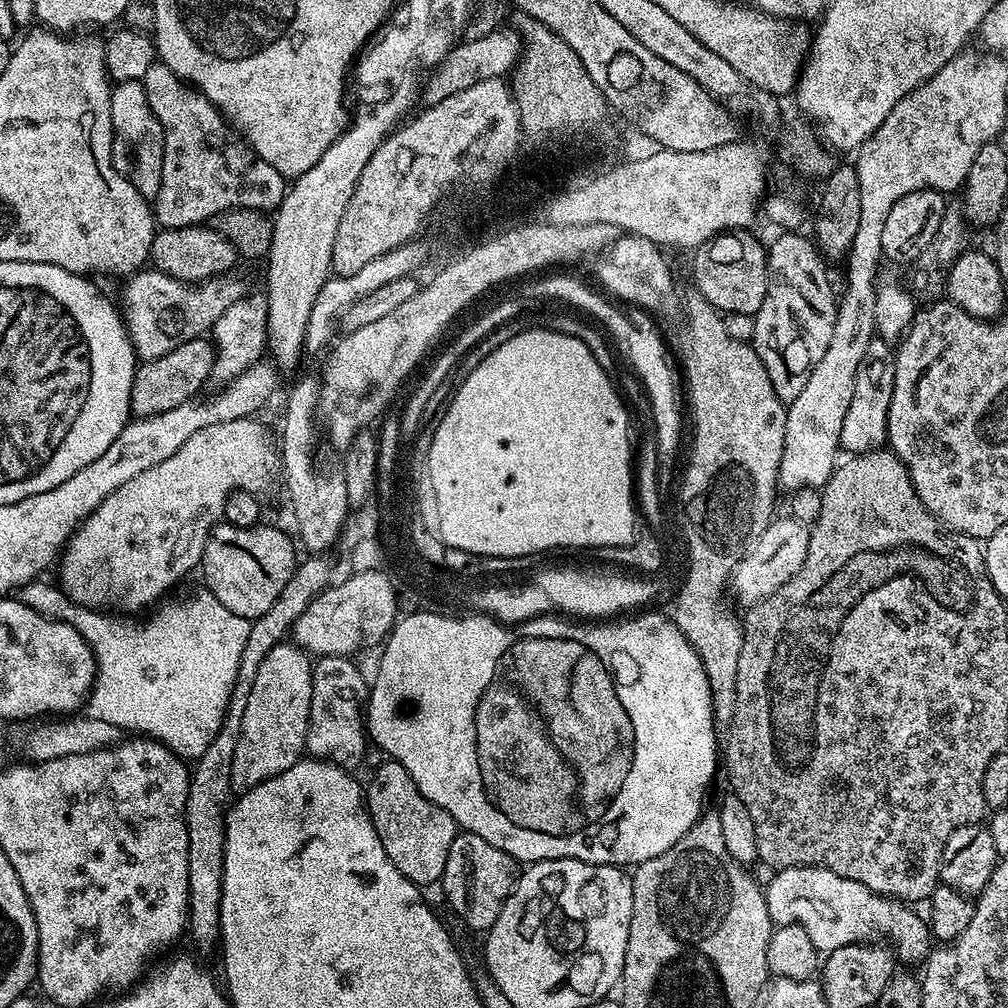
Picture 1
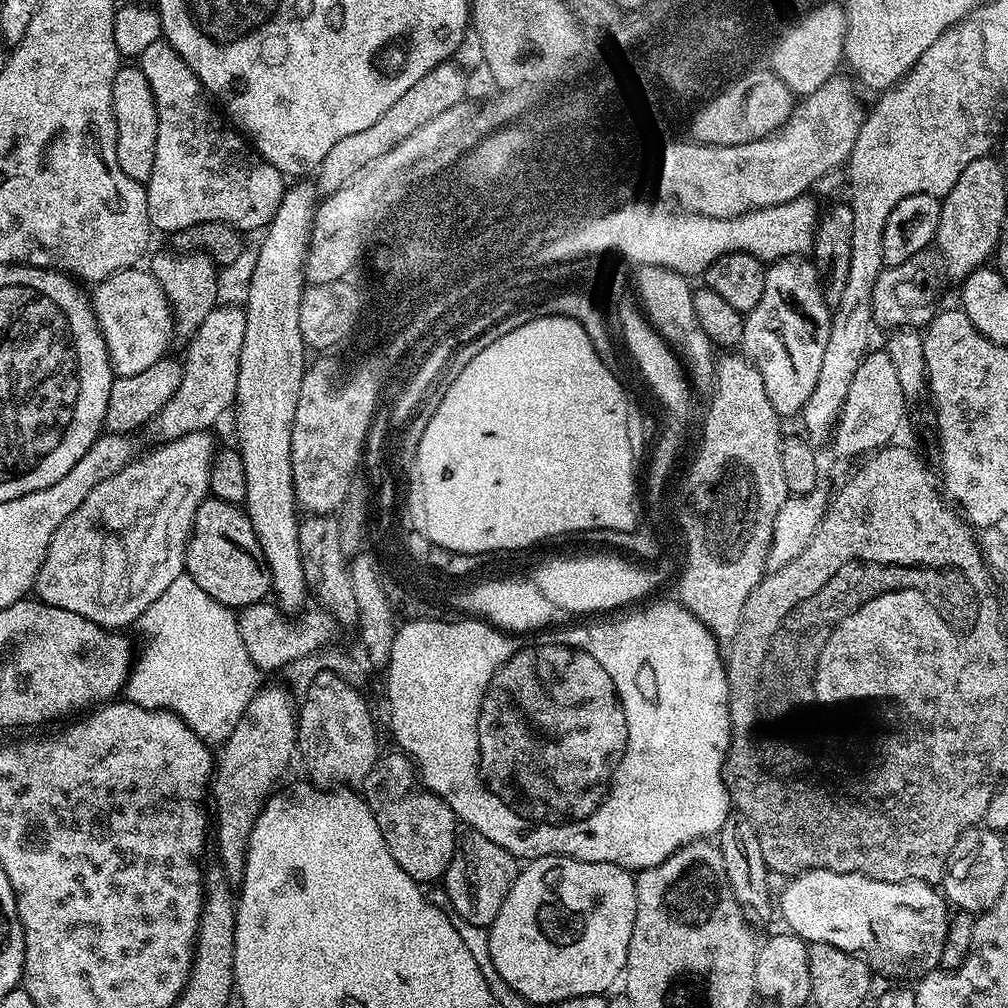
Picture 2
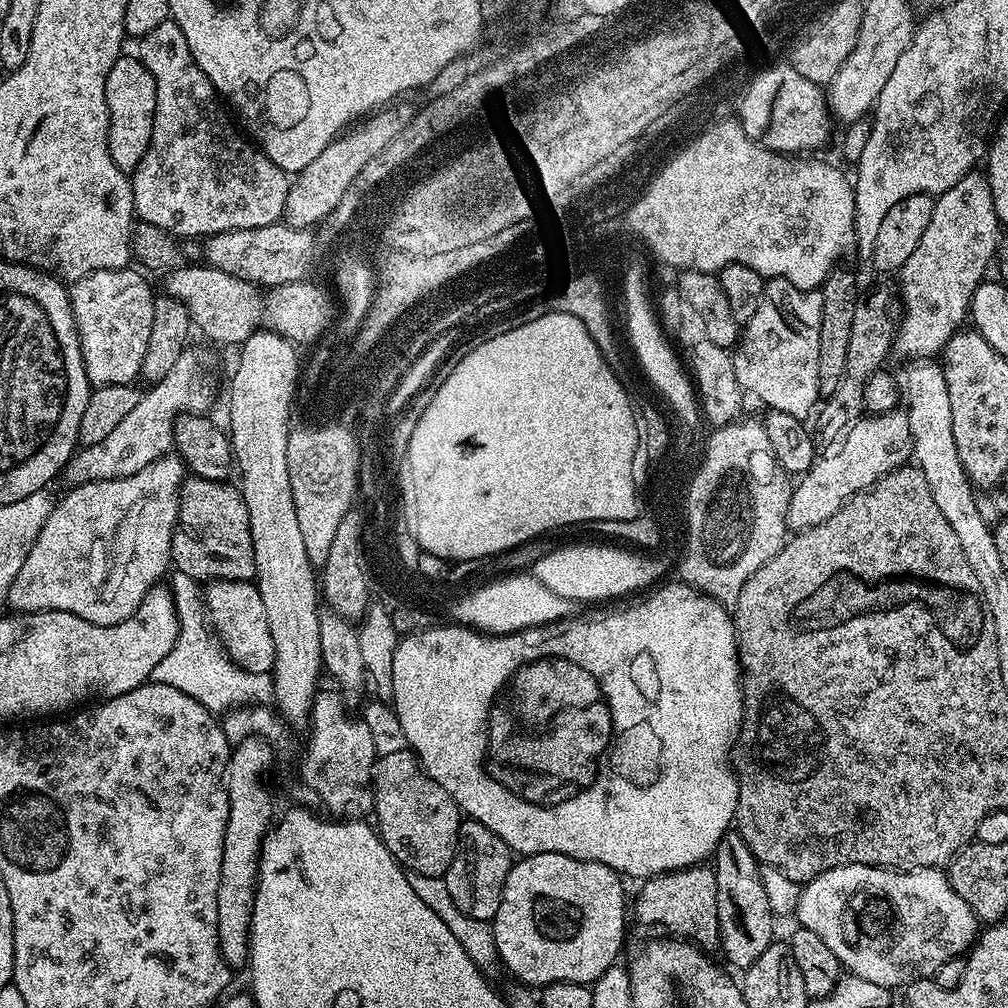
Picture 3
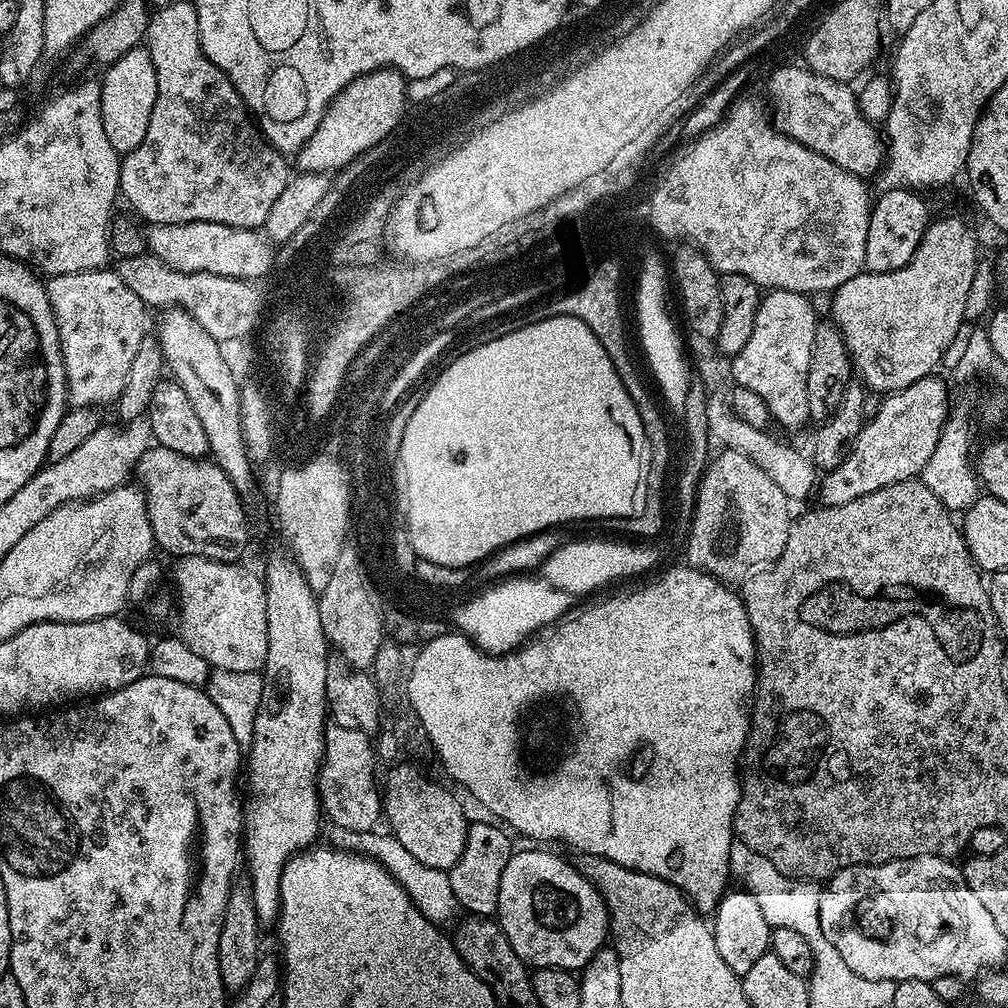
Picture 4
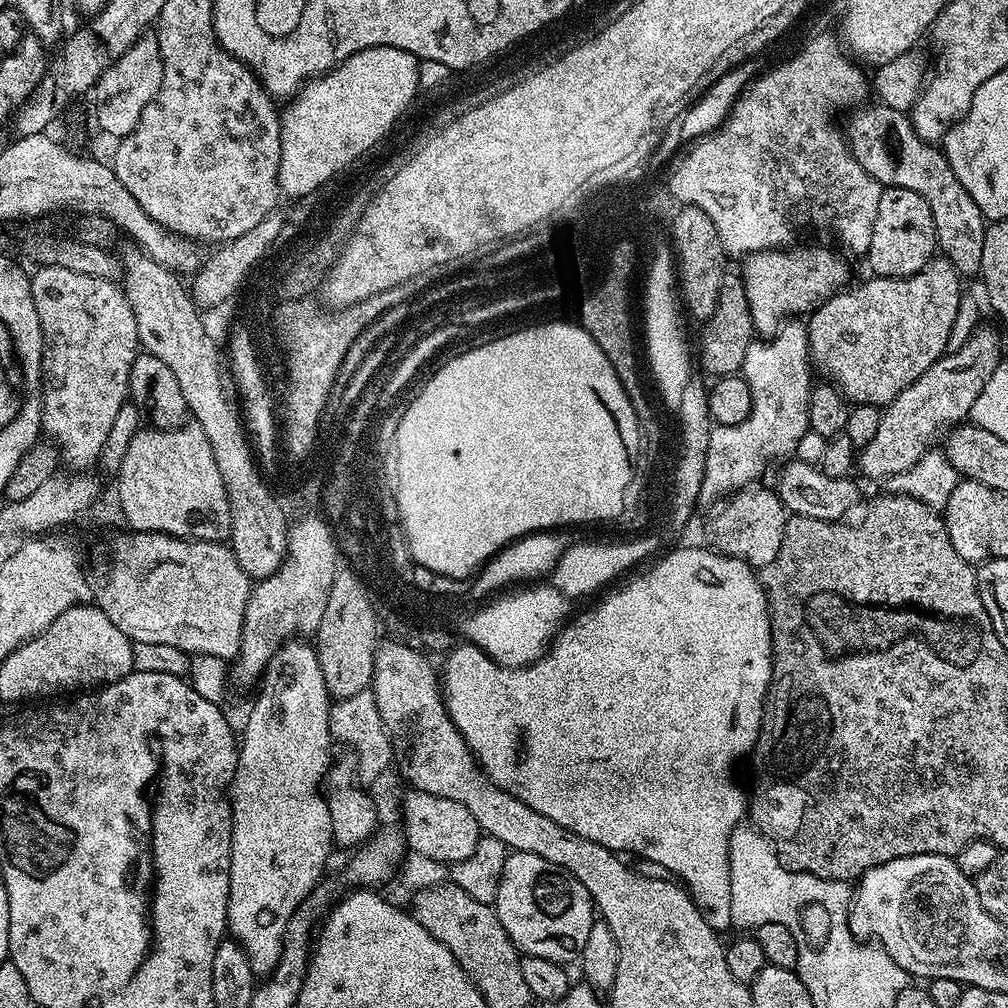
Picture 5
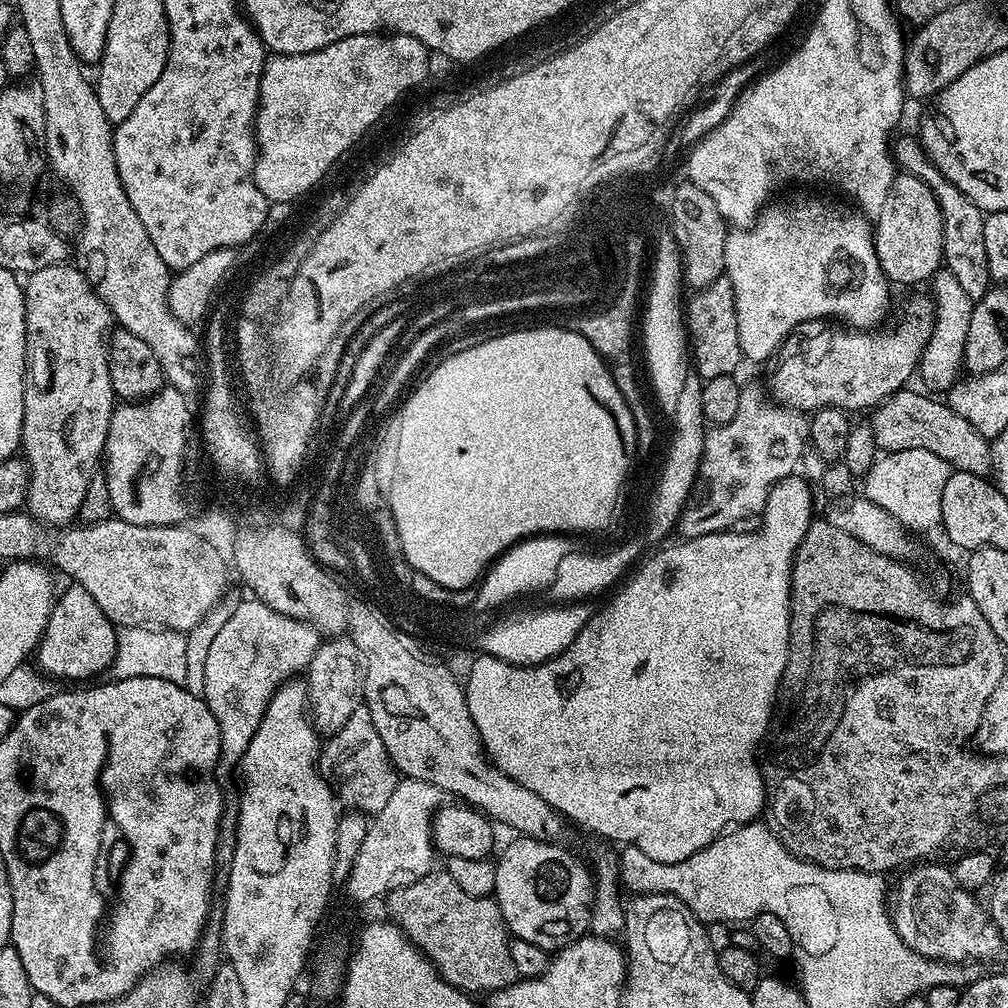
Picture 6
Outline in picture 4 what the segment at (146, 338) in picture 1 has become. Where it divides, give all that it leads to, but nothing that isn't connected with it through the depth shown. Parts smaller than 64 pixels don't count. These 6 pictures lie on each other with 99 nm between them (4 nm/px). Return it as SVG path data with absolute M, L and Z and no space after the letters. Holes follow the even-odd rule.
M114 270L49 276L46 287L62 346L69 405L78 408L115 405L126 386L138 346L149 335L149 309Z

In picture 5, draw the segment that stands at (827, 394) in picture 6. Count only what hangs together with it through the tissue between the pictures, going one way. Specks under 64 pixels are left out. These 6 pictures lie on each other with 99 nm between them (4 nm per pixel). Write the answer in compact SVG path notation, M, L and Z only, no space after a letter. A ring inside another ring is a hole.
M933 258L913 276L867 279L836 292L807 317L808 359L853 405L886 406L949 351L962 277L947 259Z

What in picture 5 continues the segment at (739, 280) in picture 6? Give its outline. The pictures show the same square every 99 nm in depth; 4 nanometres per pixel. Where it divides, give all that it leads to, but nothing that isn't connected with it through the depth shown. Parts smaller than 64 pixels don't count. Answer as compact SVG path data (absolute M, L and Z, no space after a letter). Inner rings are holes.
M792 246L787 250L771 248L769 252L756 252L743 261L742 275L746 286L747 301L750 302L752 327L761 337L772 336L787 318L796 318L801 314L815 312L819 304L829 300L833 294L841 291L849 283L848 264L843 260L845 257L839 251L836 253L828 248L800 247Z

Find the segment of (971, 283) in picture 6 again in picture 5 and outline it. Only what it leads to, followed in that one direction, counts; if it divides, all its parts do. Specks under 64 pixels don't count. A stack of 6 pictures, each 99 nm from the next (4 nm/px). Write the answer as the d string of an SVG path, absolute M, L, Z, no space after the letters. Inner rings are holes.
M866 104L853 109L848 114L850 116L846 126L844 125L845 139L855 160L880 183L881 187L914 190L916 193L922 194L934 217L937 247L941 255L954 266L961 277L979 275L987 228L986 218L981 214L981 208L967 193L962 182L955 177L954 170L950 169L950 164L943 151L917 134L913 128L912 119L907 113L881 104L870 105Z

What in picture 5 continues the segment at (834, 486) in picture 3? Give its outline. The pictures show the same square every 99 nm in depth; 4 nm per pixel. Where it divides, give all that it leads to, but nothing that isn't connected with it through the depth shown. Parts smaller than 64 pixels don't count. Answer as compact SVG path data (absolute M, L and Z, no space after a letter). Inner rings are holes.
M976 327L960 349L941 356L926 374L906 386L906 390L902 390L902 394L881 411L884 413L868 445L859 449L858 472L860 468L862 475L884 482L892 475L909 470L935 445L932 443L940 431L943 433L969 419L971 407L1001 364L999 334L992 328Z

